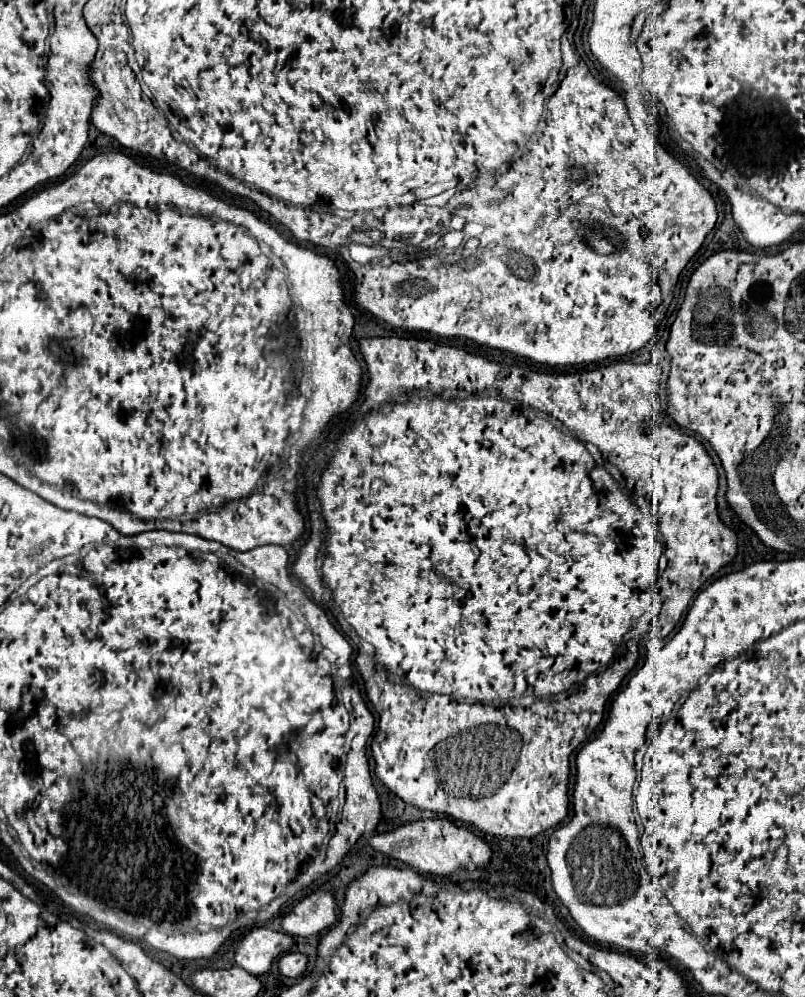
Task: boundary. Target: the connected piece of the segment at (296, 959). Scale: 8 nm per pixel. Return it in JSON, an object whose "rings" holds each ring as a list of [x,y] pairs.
{"rings":[[[285,954],[279,960],[279,970],[285,976],[299,978],[307,970],[307,956],[305,954]]]}

